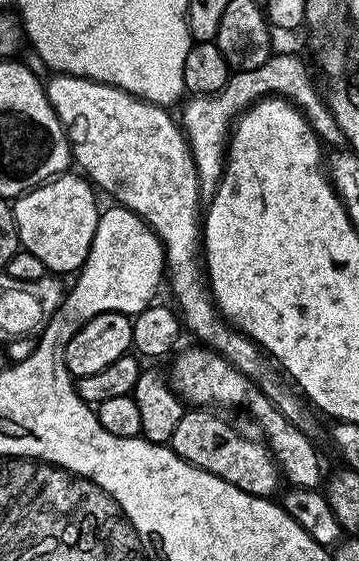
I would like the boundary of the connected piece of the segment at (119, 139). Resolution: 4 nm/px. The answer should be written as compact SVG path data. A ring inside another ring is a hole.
M58 72L50 77L45 82L47 99L57 112L71 143L74 165L79 165L78 169L100 191L103 189L112 194L118 205L141 215L163 241L165 270L169 275L169 286L171 282L171 290L175 293L174 305L182 325L186 329L188 326L202 345L215 350L250 378L261 393L269 396L281 416L291 421L300 432L315 436L319 430L316 411L288 385L259 343L228 325L212 299L201 265L199 177L187 136L180 123L171 119L172 111L144 102L116 86L94 82L91 78Z

